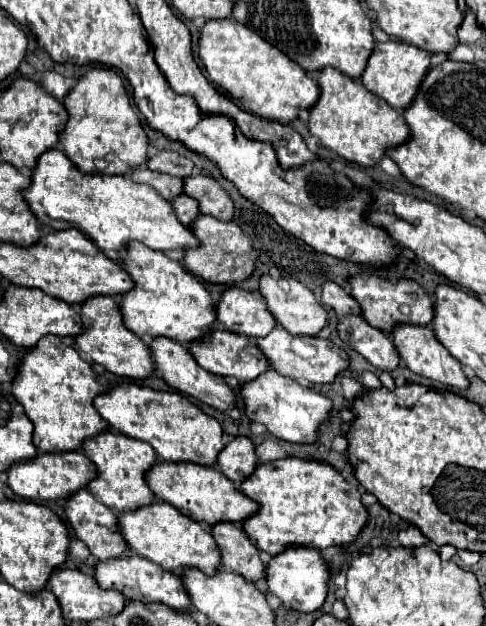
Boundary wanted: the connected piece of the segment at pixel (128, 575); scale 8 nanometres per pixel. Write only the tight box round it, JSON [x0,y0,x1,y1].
[93,554,191,610]

